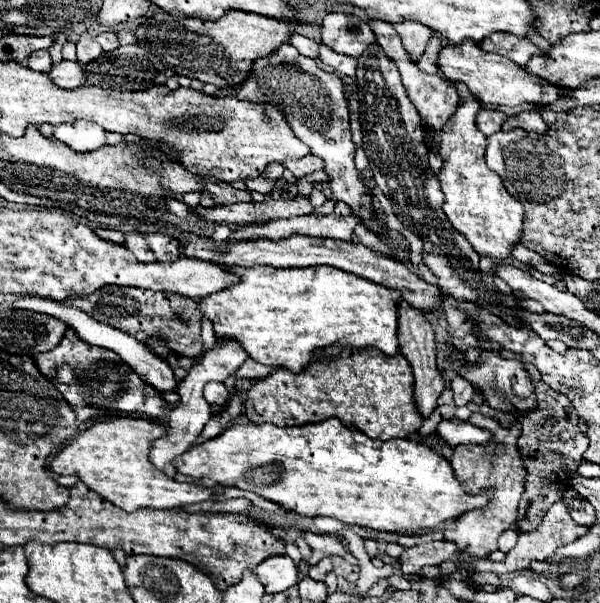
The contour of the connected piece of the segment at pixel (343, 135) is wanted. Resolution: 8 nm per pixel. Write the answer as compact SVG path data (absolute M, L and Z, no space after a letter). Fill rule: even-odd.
M285 43L277 51L253 61L249 77L239 87L227 87L217 93L217 97L233 95L237 99L245 99L251 103L261 103L277 107L295 131L295 135L311 149L313 155L321 157L325 163L325 173L329 177L329 187L337 201L345 201L351 205L353 213L359 215L371 229L379 229L373 221L373 205L369 189L359 181L353 157L355 145L349 129L349 111L343 91L343 81L335 73L327 73L317 67L317 63L309 57L303 57L293 45Z

